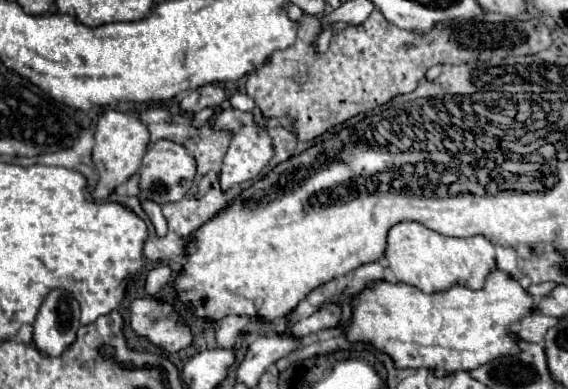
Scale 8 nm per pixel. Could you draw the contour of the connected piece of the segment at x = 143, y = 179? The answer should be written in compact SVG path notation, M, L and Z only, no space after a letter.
M156 141L148 153L142 159L142 167L140 167L140 203L142 201L154 201L158 205L164 203L174 203L174 201L182 201L184 195L188 193L188 189L192 187L192 179L196 175L196 161L186 153L186 149L182 145L176 145L172 141Z

